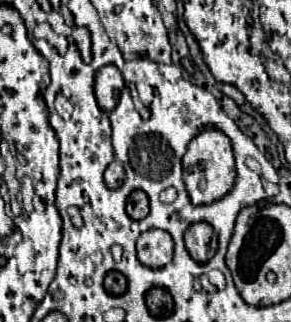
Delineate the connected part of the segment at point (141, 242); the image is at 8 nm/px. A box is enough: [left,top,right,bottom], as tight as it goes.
[136,230,174,268]

